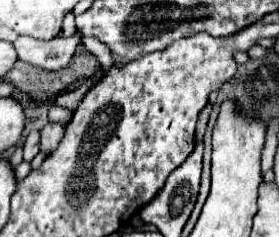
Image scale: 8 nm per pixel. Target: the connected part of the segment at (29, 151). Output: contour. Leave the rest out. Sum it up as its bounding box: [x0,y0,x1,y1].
[24,130,40,160]

